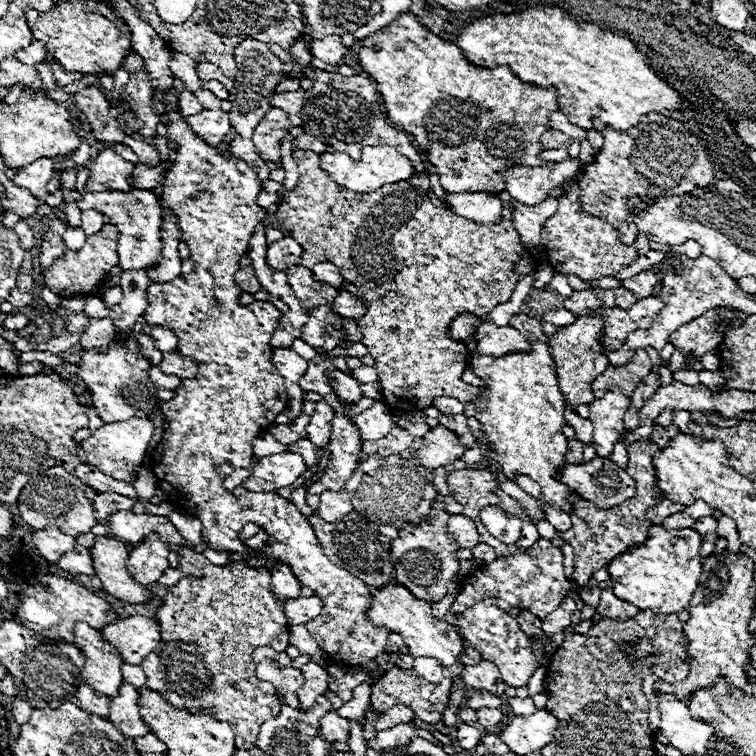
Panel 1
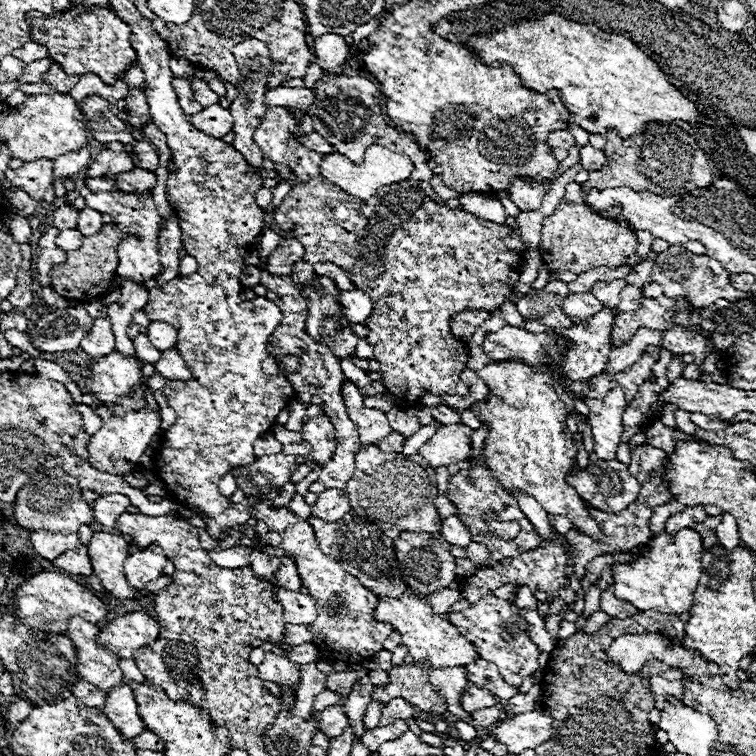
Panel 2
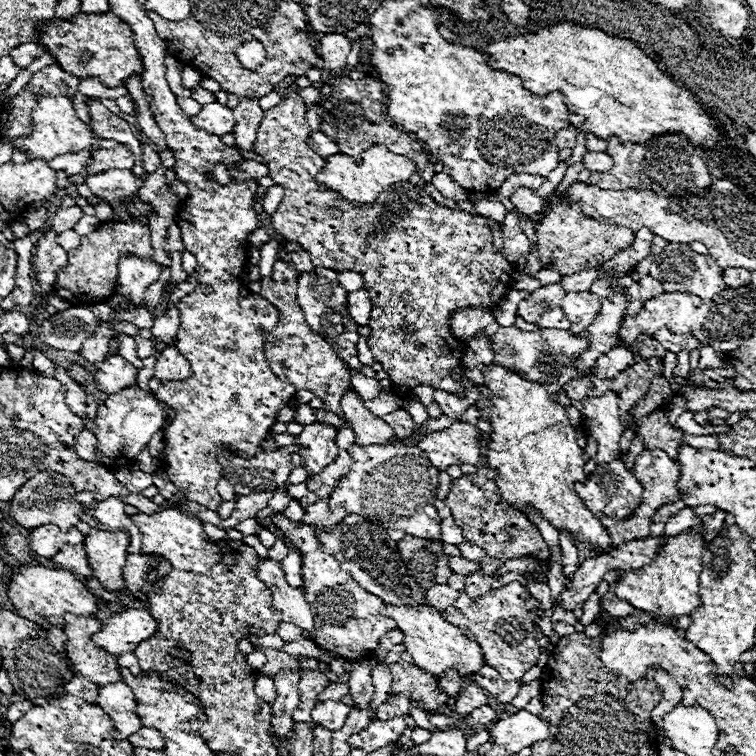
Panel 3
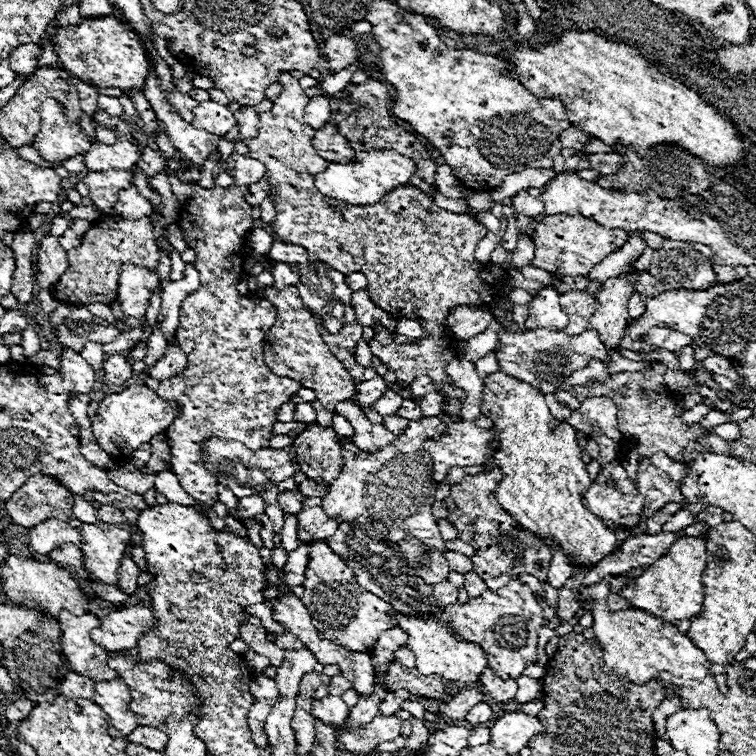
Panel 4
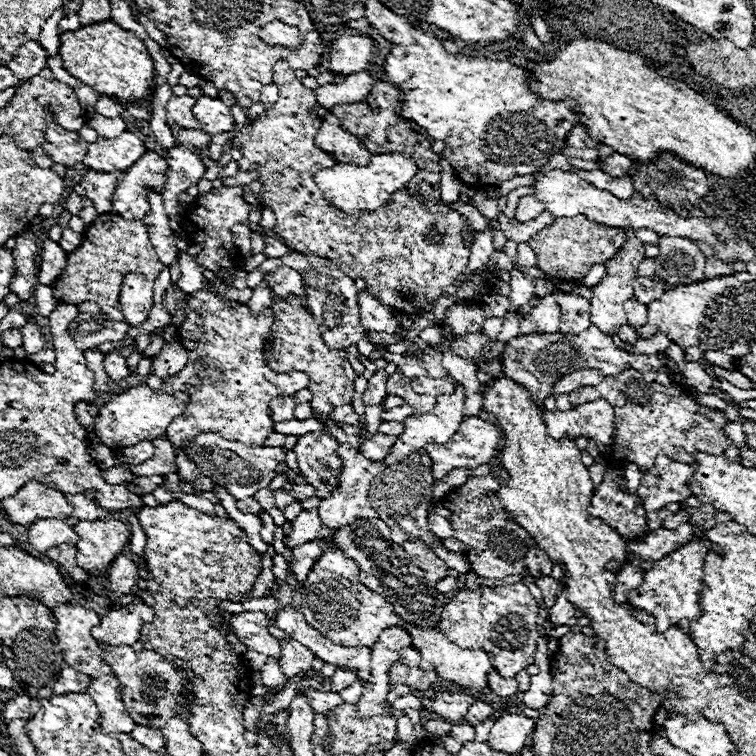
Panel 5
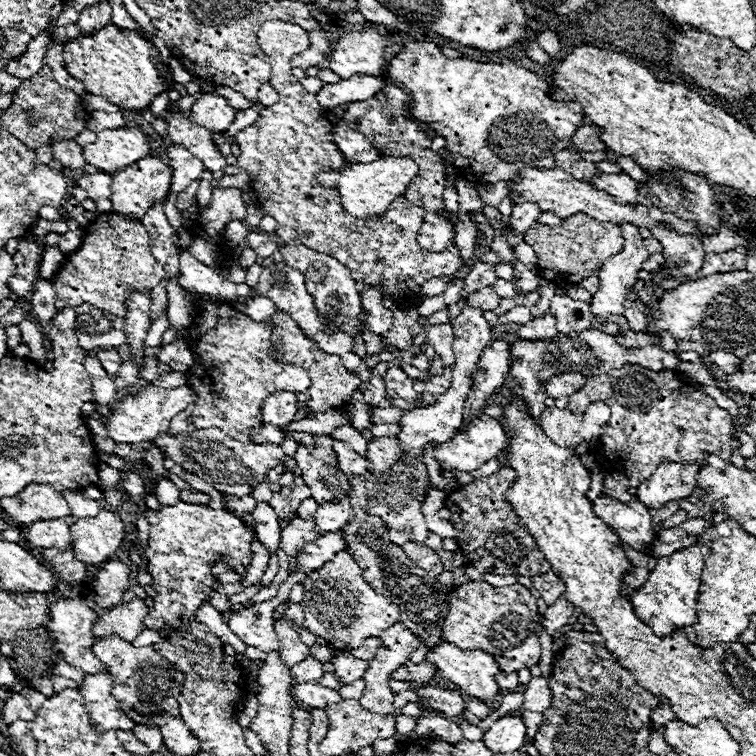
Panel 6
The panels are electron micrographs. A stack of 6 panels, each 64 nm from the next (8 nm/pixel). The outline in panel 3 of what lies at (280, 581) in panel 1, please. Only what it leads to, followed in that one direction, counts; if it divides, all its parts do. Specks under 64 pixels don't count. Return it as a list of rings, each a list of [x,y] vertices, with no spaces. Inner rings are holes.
[[[290,550],[288,556],[282,560],[282,572],[286,576],[286,582],[292,588],[302,586],[302,556],[296,550]]]

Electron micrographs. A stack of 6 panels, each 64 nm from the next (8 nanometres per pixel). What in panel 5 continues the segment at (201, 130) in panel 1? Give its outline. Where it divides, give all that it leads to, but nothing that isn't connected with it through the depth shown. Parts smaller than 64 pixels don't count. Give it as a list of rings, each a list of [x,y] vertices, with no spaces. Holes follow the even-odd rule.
[[[202,96],[202,98],[196,100],[192,112],[194,112],[194,118],[202,124],[202,128],[204,128],[208,134],[228,132],[230,126],[234,124],[230,106],[226,106],[220,98]]]

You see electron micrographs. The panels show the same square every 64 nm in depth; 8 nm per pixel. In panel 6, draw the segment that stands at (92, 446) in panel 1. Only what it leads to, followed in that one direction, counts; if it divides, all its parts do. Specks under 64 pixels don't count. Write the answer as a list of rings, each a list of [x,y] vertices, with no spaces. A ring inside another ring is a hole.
[[[146,386],[144,390],[138,390],[136,394],[124,396],[120,402],[110,406],[110,414],[106,416],[106,430],[114,442],[124,444],[138,444],[146,440],[154,440],[160,432],[168,430],[170,420],[180,414],[186,406],[190,406],[196,400],[196,392],[188,386],[178,388],[156,388]]]

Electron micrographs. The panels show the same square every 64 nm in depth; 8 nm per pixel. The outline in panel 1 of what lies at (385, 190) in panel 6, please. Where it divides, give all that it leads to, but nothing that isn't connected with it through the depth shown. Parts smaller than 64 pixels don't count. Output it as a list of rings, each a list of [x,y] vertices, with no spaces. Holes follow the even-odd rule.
[[[366,146],[362,150],[360,162],[352,160],[344,152],[336,152],[334,148],[330,148],[328,152],[320,154],[320,168],[324,168],[324,172],[328,172],[328,176],[336,184],[340,184],[340,186],[344,186],[352,192],[360,192],[360,194],[374,192],[376,188],[380,188],[384,184],[394,184],[394,182],[400,182],[400,180],[408,180],[414,174],[412,162],[390,146]]]

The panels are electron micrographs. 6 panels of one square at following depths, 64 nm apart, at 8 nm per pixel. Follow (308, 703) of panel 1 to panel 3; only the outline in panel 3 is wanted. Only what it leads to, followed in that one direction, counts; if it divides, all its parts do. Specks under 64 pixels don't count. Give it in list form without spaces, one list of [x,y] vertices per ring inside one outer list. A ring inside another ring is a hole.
[[[302,670],[300,682],[298,682],[298,692],[300,692],[300,704],[296,708],[296,712],[292,714],[294,722],[304,722],[310,728],[314,726],[310,712],[316,704],[316,696],[320,692],[324,692],[324,688],[328,686],[328,676],[318,672],[318,670]]]

